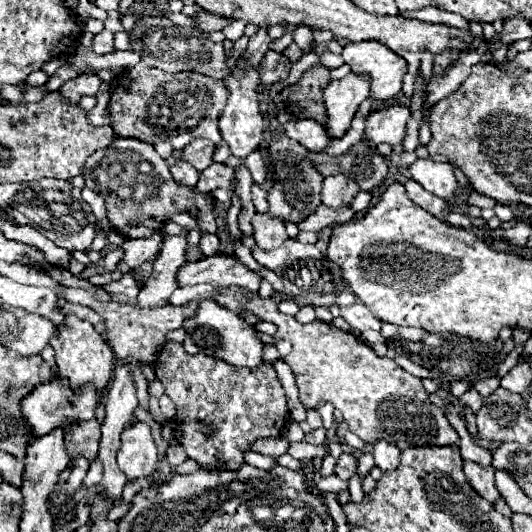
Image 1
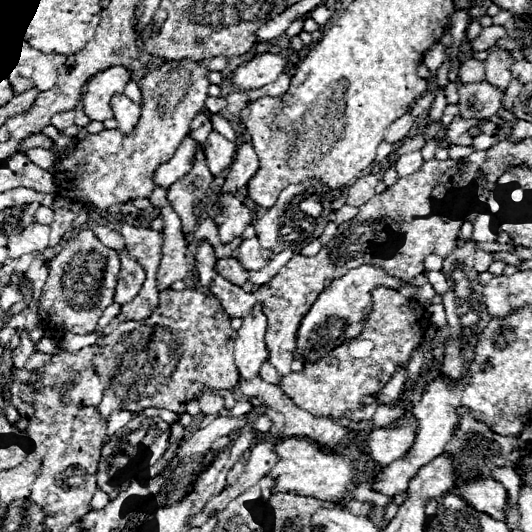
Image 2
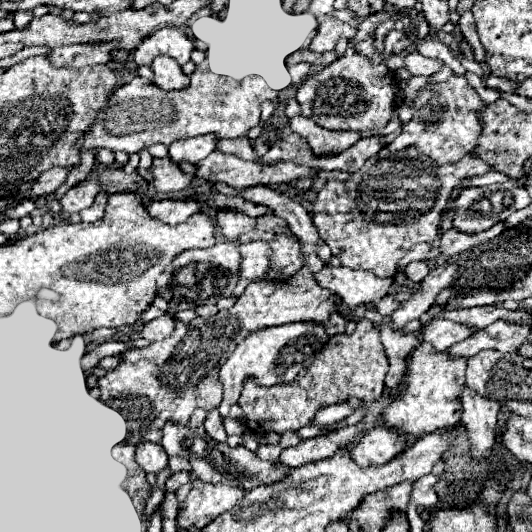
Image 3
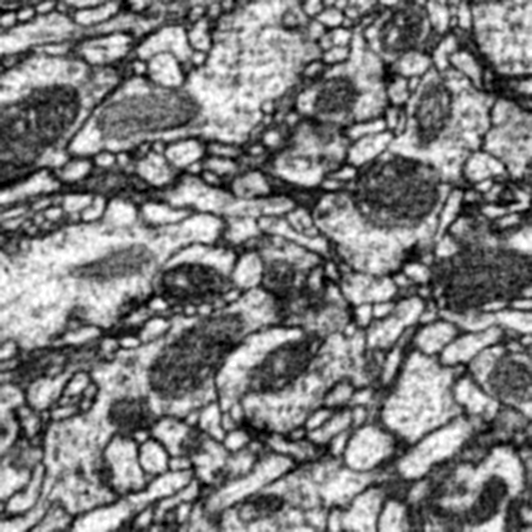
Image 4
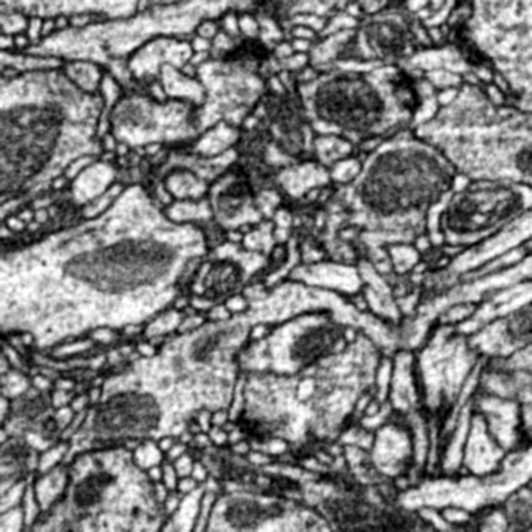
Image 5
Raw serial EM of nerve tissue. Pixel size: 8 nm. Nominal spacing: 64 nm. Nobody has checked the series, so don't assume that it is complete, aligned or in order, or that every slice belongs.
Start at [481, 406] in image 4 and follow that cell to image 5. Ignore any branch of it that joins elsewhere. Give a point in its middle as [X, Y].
[481, 454]

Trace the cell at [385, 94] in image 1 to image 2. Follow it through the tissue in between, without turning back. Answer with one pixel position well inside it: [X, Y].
[113, 81]

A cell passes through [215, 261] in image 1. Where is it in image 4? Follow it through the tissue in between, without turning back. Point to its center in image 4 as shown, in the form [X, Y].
[356, 288]

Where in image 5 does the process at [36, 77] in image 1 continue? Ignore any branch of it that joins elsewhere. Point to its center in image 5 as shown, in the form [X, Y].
[449, 57]

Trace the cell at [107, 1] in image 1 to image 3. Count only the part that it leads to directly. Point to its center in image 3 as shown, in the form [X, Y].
[400, 0]

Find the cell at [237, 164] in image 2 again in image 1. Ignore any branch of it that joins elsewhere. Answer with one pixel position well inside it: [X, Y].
[323, 217]

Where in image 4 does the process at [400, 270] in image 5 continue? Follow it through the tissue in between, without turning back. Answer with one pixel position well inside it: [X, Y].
[420, 274]

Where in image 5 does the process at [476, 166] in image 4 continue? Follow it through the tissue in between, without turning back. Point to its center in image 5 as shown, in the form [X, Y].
[387, 200]

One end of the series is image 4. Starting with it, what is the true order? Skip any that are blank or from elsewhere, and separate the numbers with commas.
4, 3, 2, 5, 1

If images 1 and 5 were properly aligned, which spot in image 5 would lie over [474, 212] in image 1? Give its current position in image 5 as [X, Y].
[57, 212]

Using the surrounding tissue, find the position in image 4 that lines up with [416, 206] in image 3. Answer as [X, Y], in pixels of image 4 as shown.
[416, 206]

